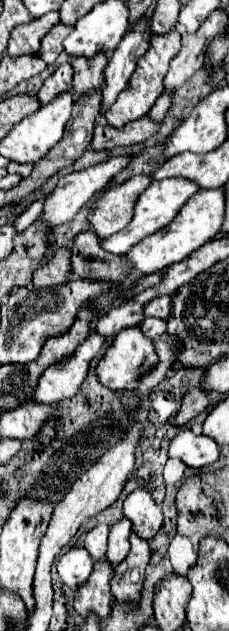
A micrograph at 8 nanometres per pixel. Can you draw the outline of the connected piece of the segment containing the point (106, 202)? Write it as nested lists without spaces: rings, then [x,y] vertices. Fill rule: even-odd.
[[[131,176],[123,184],[109,186],[91,206],[89,224],[99,238],[123,230],[131,222],[131,212],[139,192],[151,184],[149,176]]]

